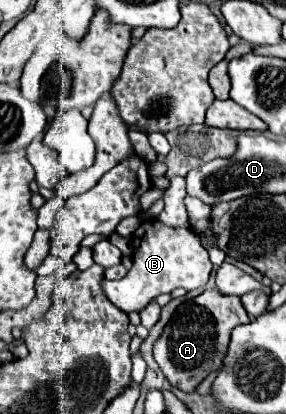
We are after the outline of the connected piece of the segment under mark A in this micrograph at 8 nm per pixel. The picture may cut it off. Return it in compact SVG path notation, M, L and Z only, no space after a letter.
M204 290L194 300L186 300L176 308L174 316L154 344L154 360L172 386L182 392L194 392L210 372L222 368L232 328L248 322L250 318L238 296L226 296L218 290Z

